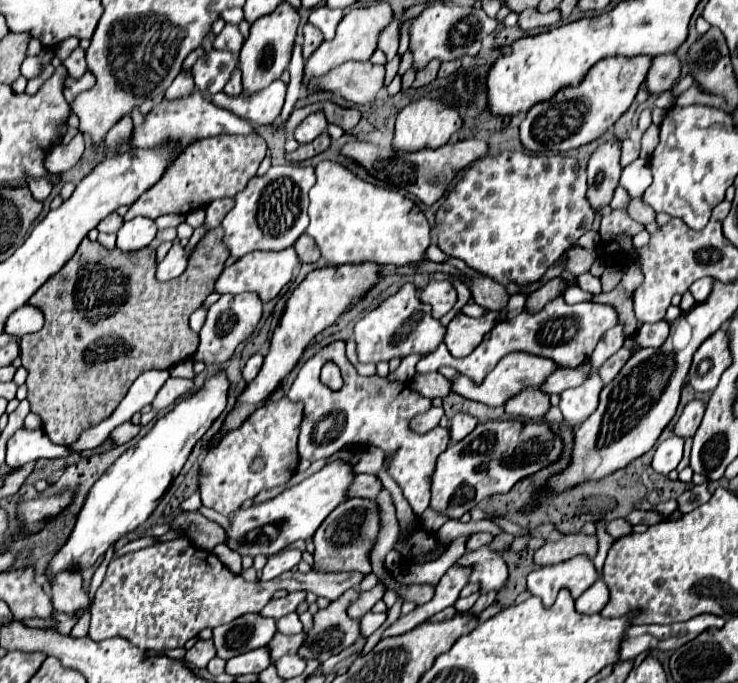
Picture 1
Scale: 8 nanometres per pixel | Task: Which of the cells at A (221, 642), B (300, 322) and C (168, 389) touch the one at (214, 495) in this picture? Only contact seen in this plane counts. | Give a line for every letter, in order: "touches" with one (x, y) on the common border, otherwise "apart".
A: apart
B: touches (240, 425)
C: apart

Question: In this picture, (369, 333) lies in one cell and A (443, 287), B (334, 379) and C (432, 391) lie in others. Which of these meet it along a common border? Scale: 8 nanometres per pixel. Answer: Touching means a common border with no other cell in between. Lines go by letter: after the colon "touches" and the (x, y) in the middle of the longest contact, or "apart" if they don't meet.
A: touches (429, 305)
B: apart
C: apart

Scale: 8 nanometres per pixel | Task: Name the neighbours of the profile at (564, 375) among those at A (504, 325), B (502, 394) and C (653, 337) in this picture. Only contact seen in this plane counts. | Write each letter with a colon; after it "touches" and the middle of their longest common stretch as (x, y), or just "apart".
A: touches (578, 365)
B: touches (547, 377)
C: apart

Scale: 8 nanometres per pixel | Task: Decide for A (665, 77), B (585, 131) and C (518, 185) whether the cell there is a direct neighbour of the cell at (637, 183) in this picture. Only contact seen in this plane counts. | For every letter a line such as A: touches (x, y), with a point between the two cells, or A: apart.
A: apart
B: apart
C: apart

